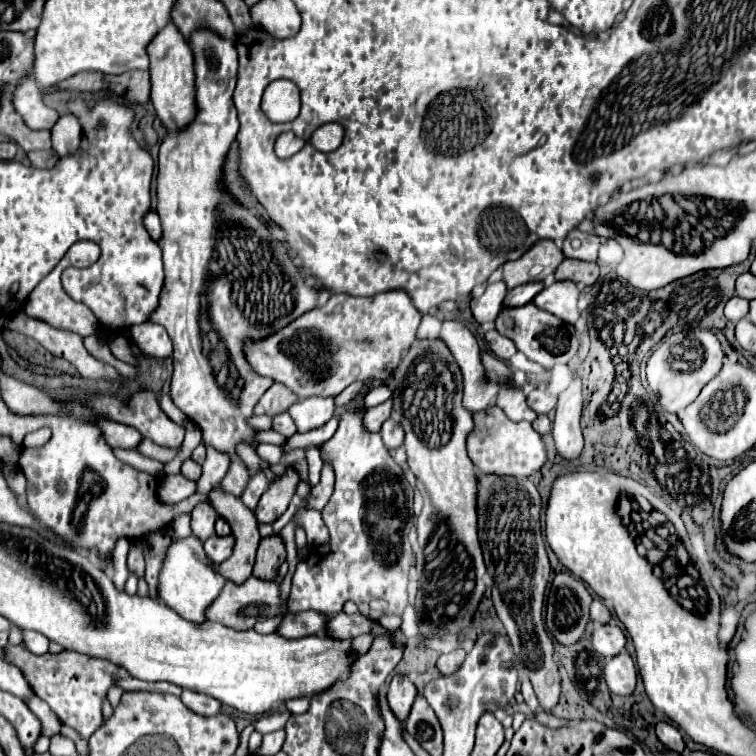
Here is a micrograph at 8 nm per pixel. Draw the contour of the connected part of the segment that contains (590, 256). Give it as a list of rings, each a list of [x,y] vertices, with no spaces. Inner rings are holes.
[[[572,230],[570,236],[564,240],[564,256],[566,258],[574,258],[574,260],[586,260],[586,262],[596,262],[596,256],[598,256],[598,248],[600,248],[600,238],[596,234],[590,234],[590,232],[578,232],[578,230]],[[570,238],[578,238],[582,242],[582,246],[578,250],[574,250],[570,246]]]

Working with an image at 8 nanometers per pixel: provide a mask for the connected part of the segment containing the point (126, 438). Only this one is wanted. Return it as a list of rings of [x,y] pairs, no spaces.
[[[98,414],[98,424],[96,424],[102,434],[104,434],[104,440],[112,446],[112,448],[124,448],[124,450],[134,450],[142,436],[136,428],[130,428],[130,426],[124,426],[120,422],[114,422],[114,420],[108,420],[104,416]]]

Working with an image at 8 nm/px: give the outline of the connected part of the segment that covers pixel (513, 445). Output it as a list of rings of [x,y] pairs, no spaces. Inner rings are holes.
[[[498,396],[494,398],[494,408],[474,414],[476,428],[468,436],[468,456],[472,458],[472,462],[476,462],[476,468],[482,474],[526,478],[546,464],[546,444],[530,422],[512,422],[497,406],[497,398]]]

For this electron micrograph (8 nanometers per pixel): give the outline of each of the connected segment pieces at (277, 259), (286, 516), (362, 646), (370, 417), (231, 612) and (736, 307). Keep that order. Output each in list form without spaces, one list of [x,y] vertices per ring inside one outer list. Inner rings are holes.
[[[198,28],[190,34],[188,38],[190,42],[190,50],[194,54],[194,74],[196,74],[196,104],[198,104],[198,110],[196,110],[196,118],[184,128],[184,130],[174,130],[174,132],[166,132],[164,140],[162,140],[162,146],[160,146],[160,174],[158,174],[158,214],[160,214],[160,220],[162,220],[162,228],[164,228],[164,234],[162,234],[162,240],[158,242],[162,252],[164,252],[164,274],[166,274],[166,282],[164,282],[164,290],[162,290],[162,296],[160,296],[160,306],[156,308],[156,312],[150,316],[152,322],[156,324],[162,324],[167,330],[172,344],[174,344],[174,354],[172,354],[173,360],[173,373],[170,384],[170,397],[176,406],[194,422],[200,426],[202,430],[202,436],[204,436],[204,442],[212,448],[216,448],[218,452],[224,452],[230,456],[230,468],[226,472],[226,476],[222,478],[220,482],[220,488],[224,492],[230,492],[232,496],[238,496],[244,492],[244,486],[248,484],[248,478],[250,478],[250,472],[248,472],[248,466],[242,462],[242,458],[236,454],[236,446],[240,442],[246,442],[250,444],[252,448],[258,446],[258,440],[256,440],[256,428],[252,428],[248,424],[248,418],[254,416],[254,406],[258,402],[258,398],[274,384],[272,378],[264,378],[264,376],[258,376],[252,366],[248,366],[246,358],[244,358],[244,342],[256,342],[256,340],[264,340],[268,338],[268,334],[274,334],[276,330],[282,330],[284,326],[288,326],[290,322],[294,322],[296,318],[300,318],[300,314],[312,310],[316,306],[316,296],[318,296],[318,290],[316,288],[310,288],[306,286],[304,282],[304,276],[302,276],[302,270],[294,266],[292,258],[288,256],[288,252],[284,252],[282,244],[280,242],[274,242],[272,236],[270,236],[270,230],[246,208],[238,206],[232,196],[228,192],[224,192],[222,184],[220,184],[220,176],[222,176],[222,160],[226,158],[228,154],[228,148],[230,144],[234,142],[236,138],[236,132],[238,132],[238,118],[236,118],[236,110],[234,110],[234,102],[232,102],[232,92],[234,92],[234,86],[236,86],[236,70],[238,70],[238,54],[236,54],[236,48],[234,48],[234,42],[232,40],[224,40],[220,34],[216,34],[214,30],[210,28]]]
[[[291,502],[286,512],[284,512],[284,514],[282,514],[282,516],[280,516],[280,518],[278,518],[278,520],[276,520],[276,522],[272,524],[274,532],[279,533],[281,529],[284,528],[290,522],[296,510],[296,505]]]
[[[362,634],[362,636],[354,638],[354,648],[356,648],[354,652],[356,654],[366,654],[370,650],[372,642],[374,642],[374,634]]]
[[[386,400],[384,404],[380,406],[374,406],[374,408],[368,408],[362,416],[362,424],[368,432],[380,432],[380,426],[382,422],[390,416],[390,410],[392,410],[392,400]]]
[[[248,578],[244,584],[236,586],[234,582],[226,582],[224,590],[220,592],[220,596],[216,598],[216,602],[206,610],[208,620],[212,622],[220,622],[228,628],[234,630],[248,630],[252,628],[258,620],[272,618],[276,614],[282,614],[288,610],[288,600],[282,600],[280,596],[280,584],[278,582],[262,582],[258,578]]]
[[[738,296],[730,298],[728,304],[726,304],[726,308],[724,308],[724,314],[726,314],[726,318],[728,318],[730,322],[736,324],[736,322],[742,320],[744,316],[748,316],[748,300],[738,298]]]

